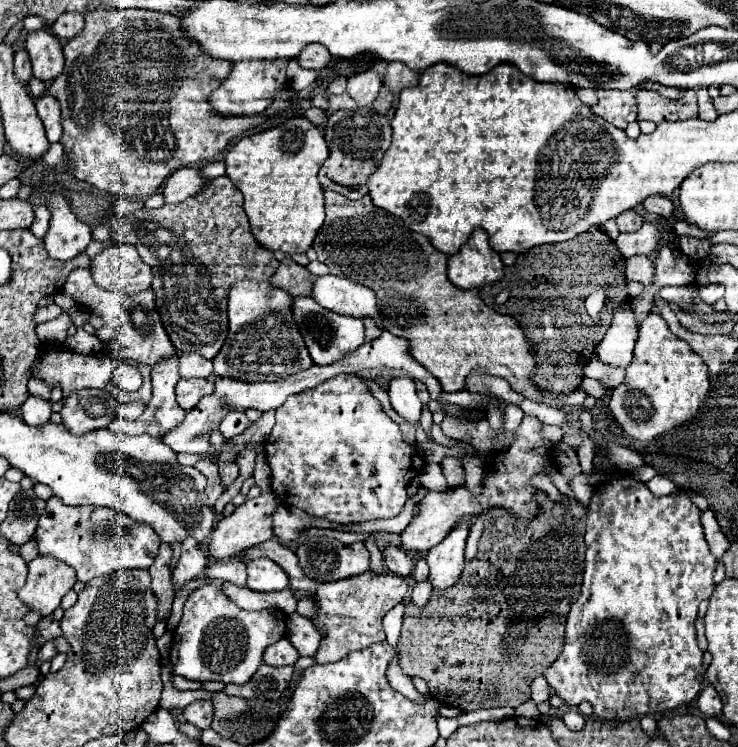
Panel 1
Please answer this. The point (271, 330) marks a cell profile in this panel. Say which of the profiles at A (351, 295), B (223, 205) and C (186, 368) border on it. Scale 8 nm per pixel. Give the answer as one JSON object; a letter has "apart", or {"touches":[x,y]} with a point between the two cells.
{"A":"apart","B":{"touches":[227,310]},"C":{"touches":[212,368]}}

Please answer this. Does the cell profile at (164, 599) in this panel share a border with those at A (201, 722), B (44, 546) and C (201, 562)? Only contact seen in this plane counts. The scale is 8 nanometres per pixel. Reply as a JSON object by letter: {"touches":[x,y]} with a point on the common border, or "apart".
{"A":"apart","B":{"touches":[155,557]},"C":{"touches":[171,580]}}

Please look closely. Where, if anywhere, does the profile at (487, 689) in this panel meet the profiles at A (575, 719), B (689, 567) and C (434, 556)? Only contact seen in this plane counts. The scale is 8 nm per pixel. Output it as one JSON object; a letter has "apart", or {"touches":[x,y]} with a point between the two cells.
{"A":"apart","B":{"touches":[579,592]},"C":{"touches":[452,583]}}

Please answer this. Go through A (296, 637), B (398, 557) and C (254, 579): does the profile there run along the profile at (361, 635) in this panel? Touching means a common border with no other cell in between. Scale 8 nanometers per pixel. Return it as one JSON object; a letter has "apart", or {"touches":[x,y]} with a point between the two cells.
{"A":{"touches":[319,635]},"B":{"touches":[394,573]},"C":{"touches":[275,563]}}

